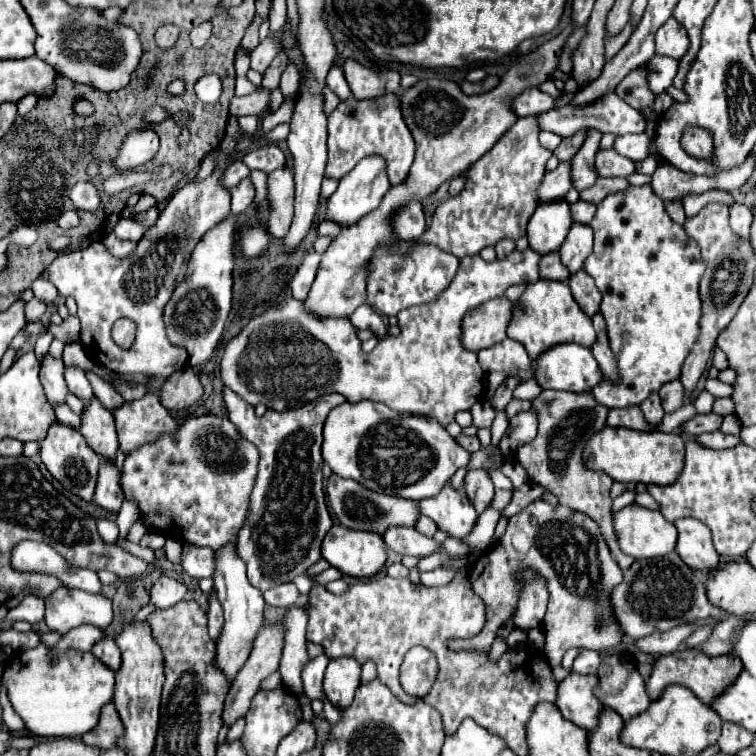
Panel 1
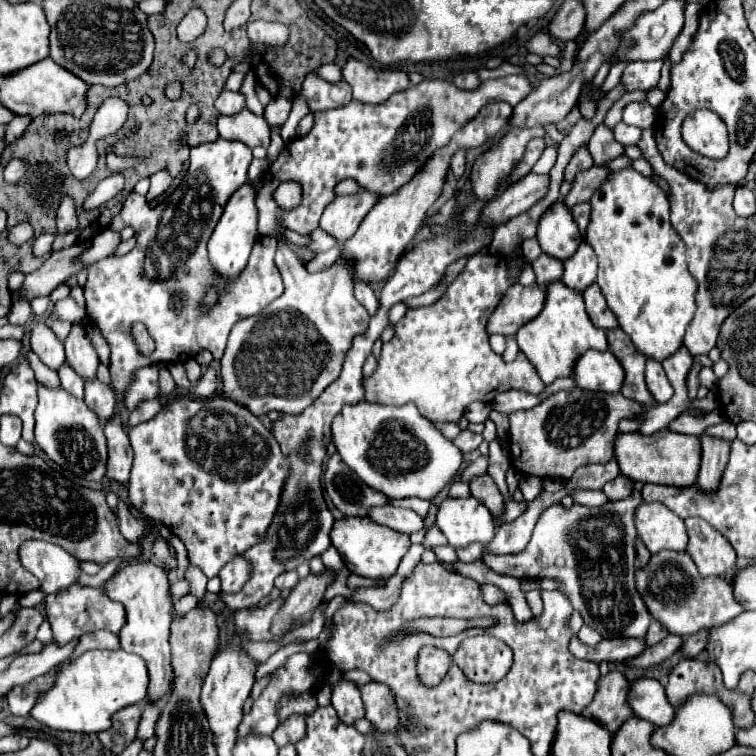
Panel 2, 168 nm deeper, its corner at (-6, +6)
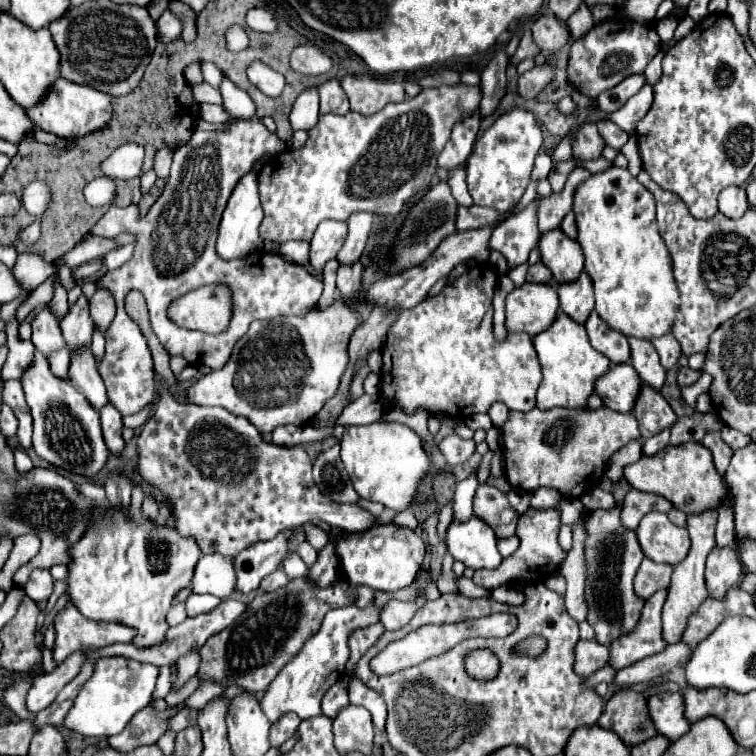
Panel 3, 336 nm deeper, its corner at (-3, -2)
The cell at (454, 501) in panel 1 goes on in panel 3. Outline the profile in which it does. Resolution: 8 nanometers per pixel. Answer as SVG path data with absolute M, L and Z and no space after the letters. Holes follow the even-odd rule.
M470 517L466 523L454 521L446 535L448 553L470 569L496 569L502 563L496 543L498 539L490 525L478 517Z

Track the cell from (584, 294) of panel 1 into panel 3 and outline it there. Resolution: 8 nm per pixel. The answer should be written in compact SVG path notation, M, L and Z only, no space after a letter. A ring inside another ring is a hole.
M596 311L590 313L586 321L586 331L588 331L592 347L598 353L606 355L612 363L620 365L630 359L628 339L622 333L616 333L616 329L608 329L608 325L604 325L604 321L598 317Z

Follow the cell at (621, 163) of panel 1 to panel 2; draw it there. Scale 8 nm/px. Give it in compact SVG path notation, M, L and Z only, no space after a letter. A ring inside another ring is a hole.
M605 125L595 127L587 147L589 147L589 153L591 153L593 161L595 161L595 165L607 165L609 161L625 155L625 147L615 141L613 131L607 129Z

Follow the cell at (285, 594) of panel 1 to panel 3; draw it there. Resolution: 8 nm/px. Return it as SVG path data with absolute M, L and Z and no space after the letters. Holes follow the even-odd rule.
M276 569L276 573L270 573L268 577L264 577L264 581L260 583L262 591L276 591L280 587L284 587L288 583L288 577L282 569Z

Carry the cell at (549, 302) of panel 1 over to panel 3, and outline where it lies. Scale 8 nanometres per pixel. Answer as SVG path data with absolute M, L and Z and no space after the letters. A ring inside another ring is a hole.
M558 313L552 327L538 333L532 339L532 343L538 353L542 373L544 373L542 383L538 387L536 405L540 409L554 409L554 407L586 409L588 397L594 393L594 383L598 377L608 373L610 361L608 361L608 357L604 357L604 355L596 353L596 349L592 349L584 325L578 325L564 313Z

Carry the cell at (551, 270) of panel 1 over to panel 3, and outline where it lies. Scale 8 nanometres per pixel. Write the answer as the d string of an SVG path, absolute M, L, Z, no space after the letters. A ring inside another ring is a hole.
M536 263L536 265L530 265L530 269L526 273L526 281L530 281L530 283L552 283L552 273L544 263Z

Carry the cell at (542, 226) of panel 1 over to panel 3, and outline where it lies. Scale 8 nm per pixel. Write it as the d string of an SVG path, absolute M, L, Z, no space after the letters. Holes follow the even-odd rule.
M552 229L540 237L542 263L552 271L556 283L570 283L584 269L584 255L578 241L560 241L564 233Z

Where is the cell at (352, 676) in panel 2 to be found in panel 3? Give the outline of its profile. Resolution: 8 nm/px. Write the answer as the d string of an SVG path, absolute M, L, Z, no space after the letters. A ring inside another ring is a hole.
M342 675L322 699L322 711L328 719L334 719L342 707L348 707L348 675Z

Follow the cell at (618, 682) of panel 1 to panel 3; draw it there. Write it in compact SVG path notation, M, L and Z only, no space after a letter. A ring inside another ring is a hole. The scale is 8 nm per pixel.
M662 693L650 697L648 711L658 733L668 737L670 741L680 739L690 729L690 723L684 717L682 693Z

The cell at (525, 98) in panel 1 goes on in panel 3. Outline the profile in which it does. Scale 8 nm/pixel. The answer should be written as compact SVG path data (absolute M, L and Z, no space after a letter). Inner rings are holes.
M442 85L436 89L422 89L412 99L390 103L372 117L352 111L346 115L320 115L318 125L308 131L308 141L302 149L286 149L278 153L278 159L274 155L258 175L264 207L260 237L274 243L286 243L290 239L310 241L318 223L324 219L346 221L358 211L374 215L396 215L404 211L404 203L410 197L428 189L430 179L436 173L436 157L444 149L454 123L466 119L470 111L476 111L480 99L480 87Z

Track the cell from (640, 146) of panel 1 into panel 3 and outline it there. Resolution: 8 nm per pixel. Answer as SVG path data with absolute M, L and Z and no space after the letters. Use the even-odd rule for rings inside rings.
M610 119L598 121L596 125L598 125L598 131L600 131L604 143L610 145L610 147L614 147L616 151L620 151L620 147L628 141L628 133L624 133L624 131L622 131L616 123L612 123Z

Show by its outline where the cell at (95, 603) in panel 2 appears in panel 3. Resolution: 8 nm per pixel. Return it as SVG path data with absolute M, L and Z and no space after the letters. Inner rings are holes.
M72 603L66 605L54 619L56 629L56 645L54 659L60 663L64 657L76 651L100 649L112 643L130 643L136 631L132 627L124 627L118 623L96 623L88 621Z

